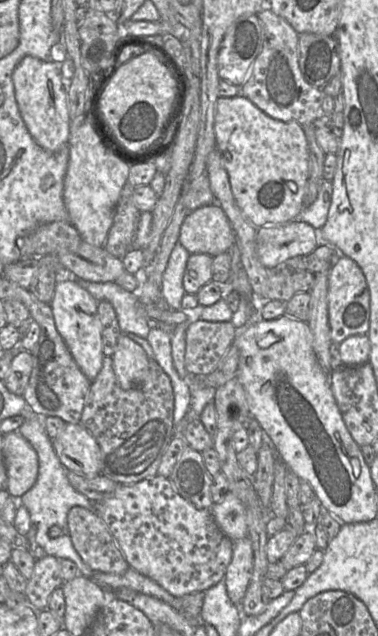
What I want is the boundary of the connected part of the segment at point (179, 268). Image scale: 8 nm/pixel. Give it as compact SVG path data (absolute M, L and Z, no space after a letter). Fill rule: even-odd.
M179 242L173 248L163 274L161 296L167 307L181 309L181 301L186 293L183 288L183 275L190 253Z

